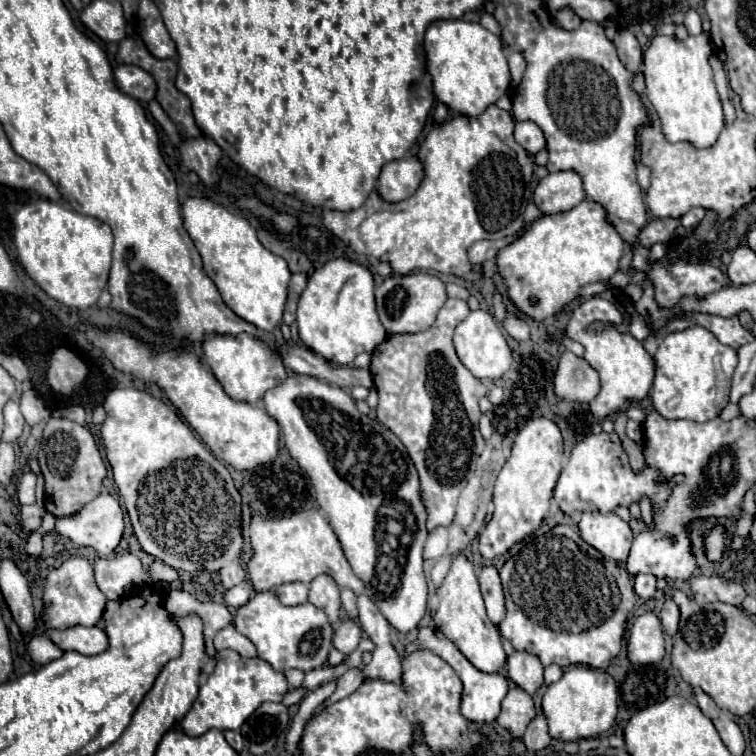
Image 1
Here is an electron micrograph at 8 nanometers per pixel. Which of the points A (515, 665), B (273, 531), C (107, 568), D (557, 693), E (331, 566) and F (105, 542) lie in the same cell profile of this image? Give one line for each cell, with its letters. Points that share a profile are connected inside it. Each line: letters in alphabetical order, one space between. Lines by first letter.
A
B E
C
D
F

